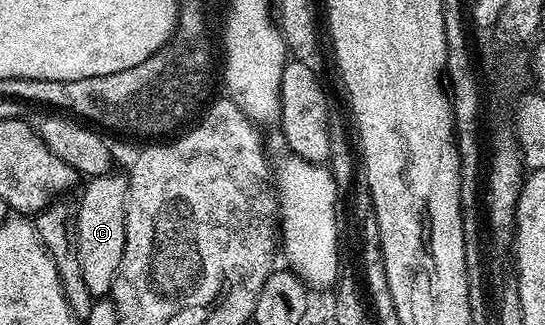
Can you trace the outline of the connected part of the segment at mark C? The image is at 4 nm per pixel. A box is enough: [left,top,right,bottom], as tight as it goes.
[75,173,129,300]

